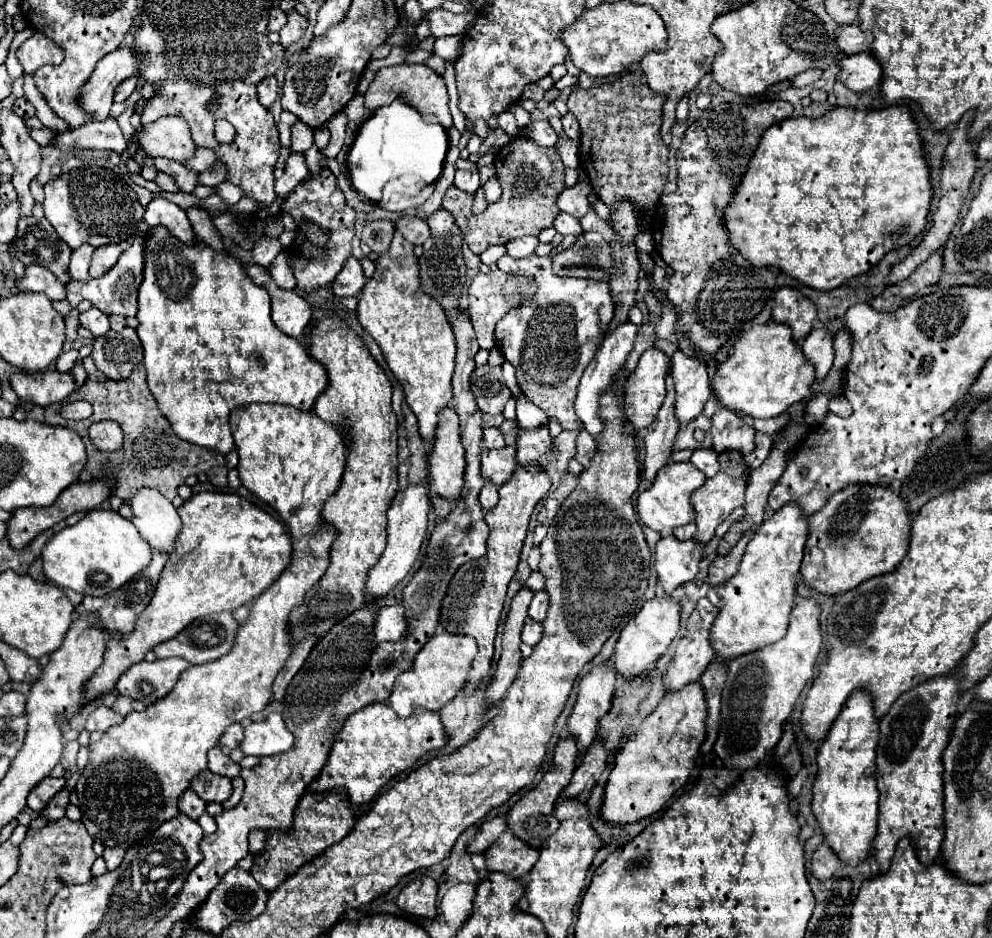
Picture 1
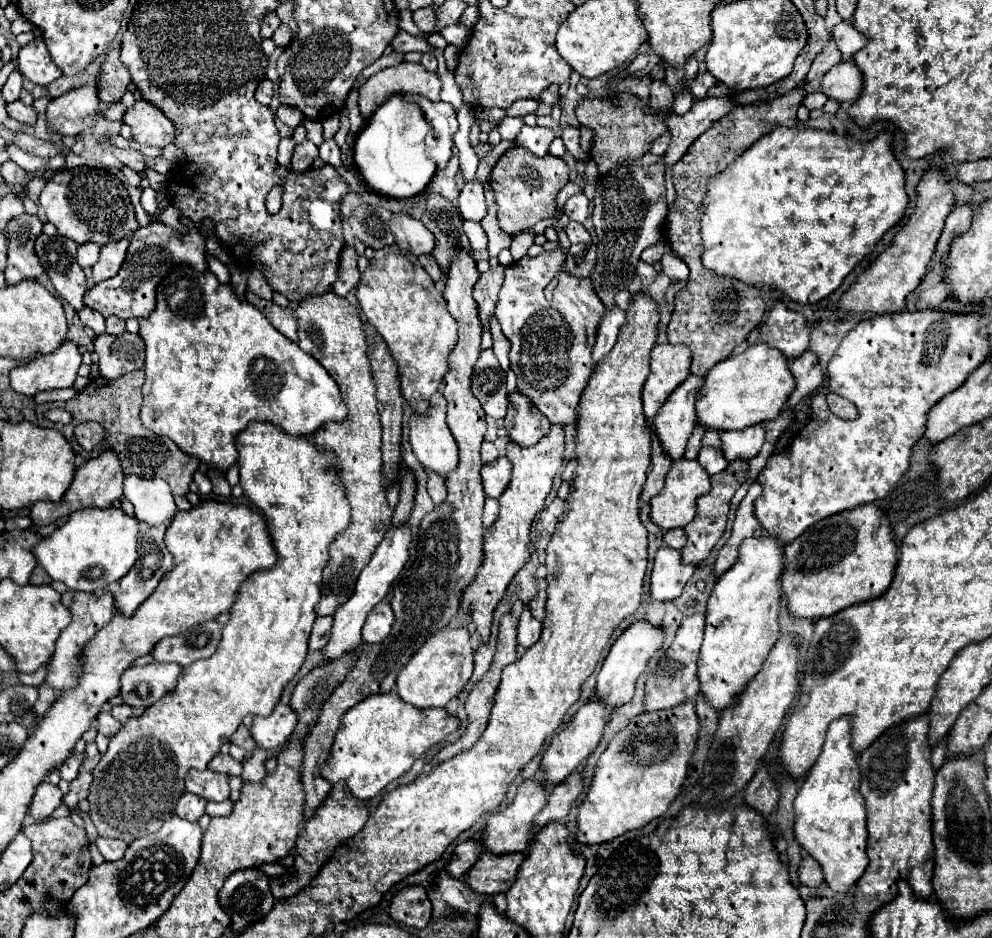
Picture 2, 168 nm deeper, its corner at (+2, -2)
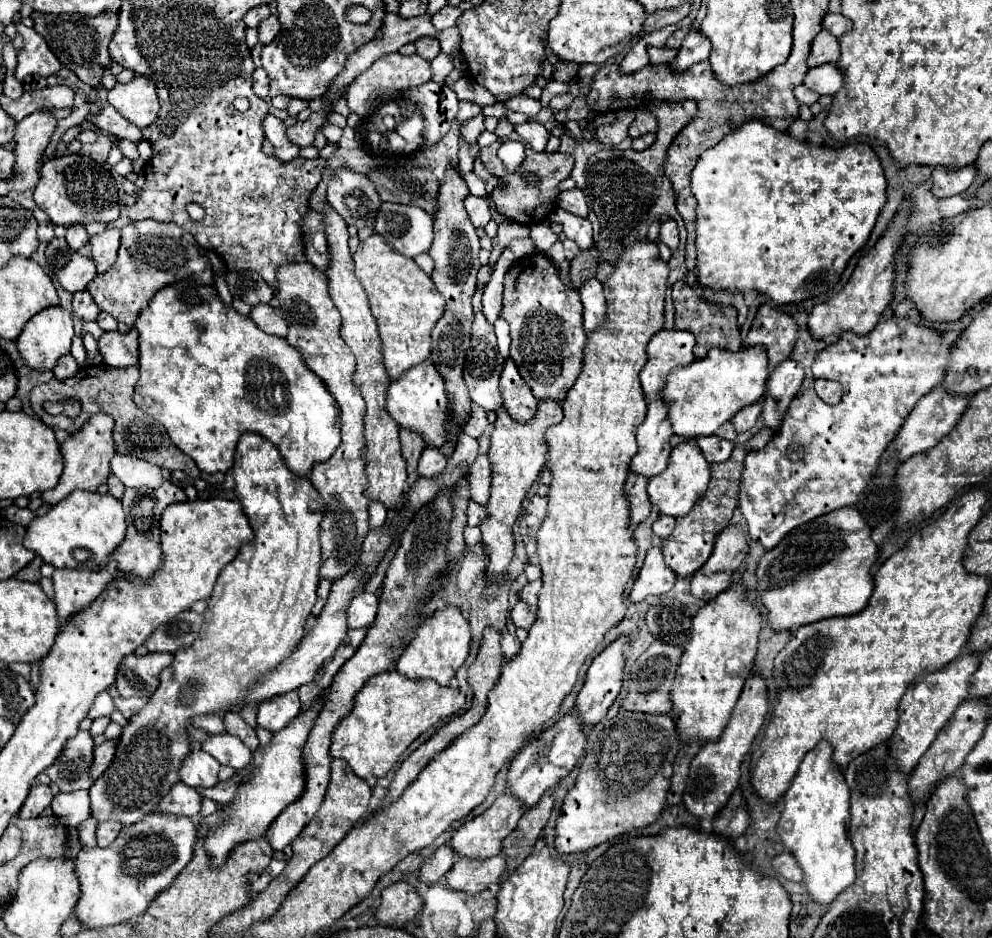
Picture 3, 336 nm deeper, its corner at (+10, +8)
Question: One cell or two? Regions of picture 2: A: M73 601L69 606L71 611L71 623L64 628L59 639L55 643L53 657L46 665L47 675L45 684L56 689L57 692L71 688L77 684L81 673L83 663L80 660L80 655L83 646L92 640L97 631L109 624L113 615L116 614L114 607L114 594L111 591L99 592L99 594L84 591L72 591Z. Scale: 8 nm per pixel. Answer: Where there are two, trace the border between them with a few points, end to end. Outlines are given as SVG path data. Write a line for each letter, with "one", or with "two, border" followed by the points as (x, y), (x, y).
A: one

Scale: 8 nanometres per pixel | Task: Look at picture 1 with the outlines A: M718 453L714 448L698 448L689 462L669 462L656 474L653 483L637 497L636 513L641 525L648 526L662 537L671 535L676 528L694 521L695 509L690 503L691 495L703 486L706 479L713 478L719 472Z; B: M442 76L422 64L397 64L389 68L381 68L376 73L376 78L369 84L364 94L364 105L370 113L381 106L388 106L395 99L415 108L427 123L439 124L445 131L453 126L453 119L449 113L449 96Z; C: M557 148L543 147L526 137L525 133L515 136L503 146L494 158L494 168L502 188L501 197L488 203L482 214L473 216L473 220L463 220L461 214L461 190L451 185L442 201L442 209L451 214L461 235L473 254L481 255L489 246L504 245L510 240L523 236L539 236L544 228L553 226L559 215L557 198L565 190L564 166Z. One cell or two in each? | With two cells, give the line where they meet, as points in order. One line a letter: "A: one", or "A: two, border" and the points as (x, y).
A: two, border (690, 460), (698, 469), (706, 478)
B: one
C: one

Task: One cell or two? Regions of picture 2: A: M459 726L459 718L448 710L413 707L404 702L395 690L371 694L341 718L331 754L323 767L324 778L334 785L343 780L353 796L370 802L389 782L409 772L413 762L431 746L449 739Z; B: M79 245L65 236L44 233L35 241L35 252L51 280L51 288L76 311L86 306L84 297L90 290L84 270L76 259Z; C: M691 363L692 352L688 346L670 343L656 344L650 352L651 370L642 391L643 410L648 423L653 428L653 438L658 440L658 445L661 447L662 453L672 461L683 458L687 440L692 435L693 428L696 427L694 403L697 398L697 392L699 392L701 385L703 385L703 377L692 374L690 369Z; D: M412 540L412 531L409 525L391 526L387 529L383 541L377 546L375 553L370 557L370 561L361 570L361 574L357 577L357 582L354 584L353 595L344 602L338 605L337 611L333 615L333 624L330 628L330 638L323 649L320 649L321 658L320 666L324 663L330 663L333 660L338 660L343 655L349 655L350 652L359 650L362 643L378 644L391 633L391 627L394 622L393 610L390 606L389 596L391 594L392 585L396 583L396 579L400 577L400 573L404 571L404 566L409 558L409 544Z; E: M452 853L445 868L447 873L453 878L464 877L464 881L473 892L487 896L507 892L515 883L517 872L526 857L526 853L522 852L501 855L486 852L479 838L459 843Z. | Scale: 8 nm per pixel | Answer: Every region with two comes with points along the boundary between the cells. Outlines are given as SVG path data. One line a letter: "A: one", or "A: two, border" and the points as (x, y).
A: one
B: one
C: two, border (691, 374), (666, 398), (650, 423)
D: two, border (388, 598), (382, 599), (368, 613), (361, 629), (362, 642)
E: two, border (484, 851), (477, 857), (464, 877)

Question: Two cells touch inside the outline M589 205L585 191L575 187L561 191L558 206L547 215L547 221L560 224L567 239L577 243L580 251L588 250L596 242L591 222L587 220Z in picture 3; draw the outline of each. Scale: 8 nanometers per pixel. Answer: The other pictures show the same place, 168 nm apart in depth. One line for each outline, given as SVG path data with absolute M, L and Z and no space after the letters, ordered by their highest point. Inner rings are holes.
M579 188L561 191L558 195L558 206L580 218L588 218L589 200L584 190Z
M556 206L547 215L547 221L560 224L562 231L567 235L567 239L573 243L577 243L580 251L588 250L596 242L591 222L587 218L580 218L576 214L570 214L559 206Z

